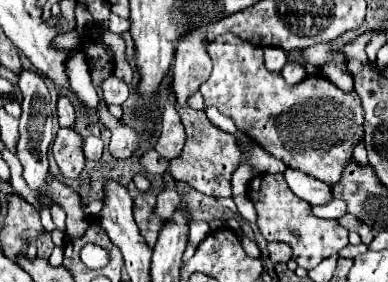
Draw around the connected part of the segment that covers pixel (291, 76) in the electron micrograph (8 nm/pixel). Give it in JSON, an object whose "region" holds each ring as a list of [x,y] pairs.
{"region":[[[288,61],[282,69],[282,77],[288,85],[296,85],[300,83],[302,79],[306,79],[306,71],[304,71],[304,65],[302,63],[296,63],[296,61]]]}

